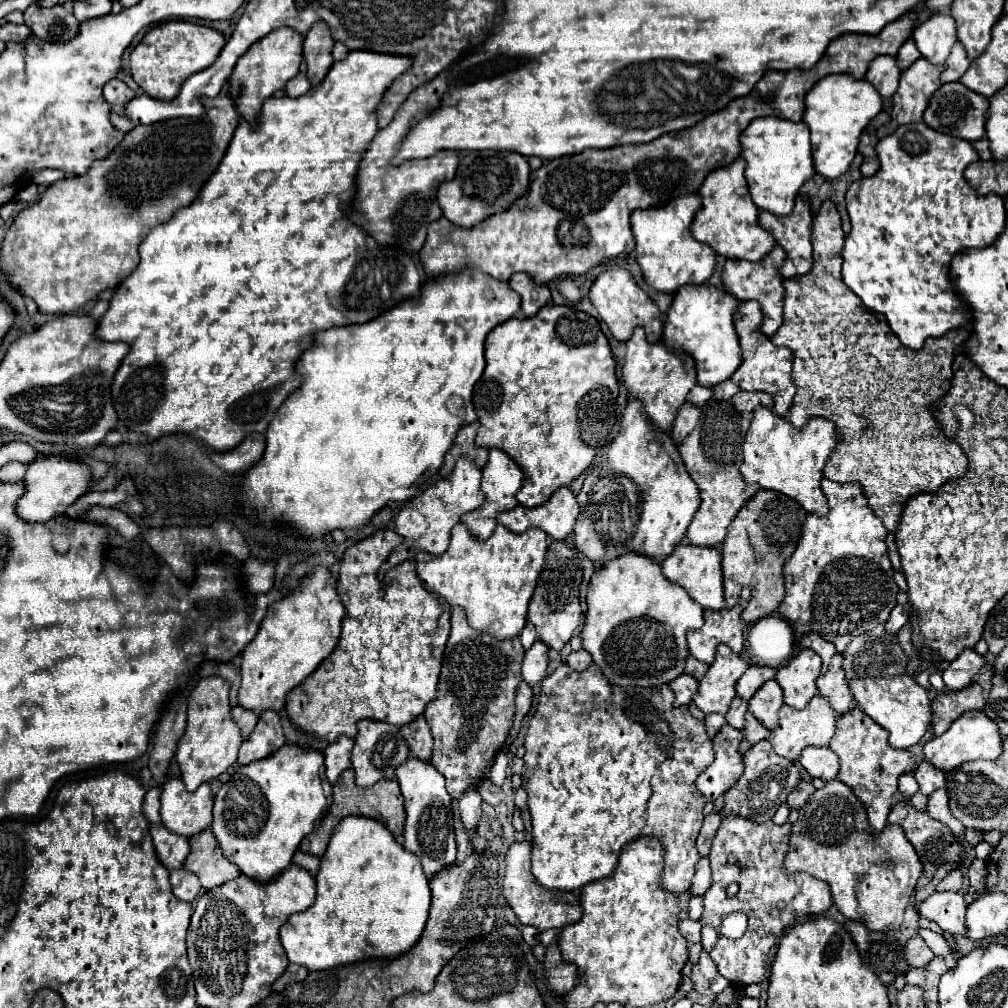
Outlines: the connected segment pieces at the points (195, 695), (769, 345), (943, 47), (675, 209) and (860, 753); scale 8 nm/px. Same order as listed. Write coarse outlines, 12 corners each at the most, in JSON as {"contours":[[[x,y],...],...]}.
{"contours":[[[200,679],[176,761],[188,791],[238,757],[226,679]],[[756,301],[740,303],[742,365],[732,381],[766,391],[786,417],[796,385],[792,351],[760,331]],[[934,13],[912,33],[920,53],[944,63],[956,43],[952,15]],[[700,193],[634,209],[646,281],[702,285],[716,253],[692,237]],[[860,707],[838,715],[828,745],[838,779],[868,811],[872,833],[888,823],[910,751]]]}

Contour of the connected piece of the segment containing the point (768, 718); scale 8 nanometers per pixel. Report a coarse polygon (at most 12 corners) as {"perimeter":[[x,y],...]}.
{"perimeter":[[766,681],[748,701],[750,713],[768,729],[776,727],[782,689]]}

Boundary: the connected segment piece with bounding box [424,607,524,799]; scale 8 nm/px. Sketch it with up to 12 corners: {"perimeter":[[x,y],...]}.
{"perimeter":[[452,607],[430,761],[452,799],[512,729],[520,637]]}

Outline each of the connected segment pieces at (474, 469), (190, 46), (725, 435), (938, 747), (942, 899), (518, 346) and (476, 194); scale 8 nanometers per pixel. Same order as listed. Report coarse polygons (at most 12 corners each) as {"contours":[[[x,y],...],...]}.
{"contours":[[[460,457],[450,477],[403,504],[404,541],[380,577],[420,551],[444,553],[452,527],[480,509],[480,467]],[[190,21],[150,29],[130,53],[146,95],[170,101],[216,61],[224,35]],[[710,399],[680,455],[700,489],[688,541],[718,547],[760,489],[740,475],[752,415]],[[982,711],[964,713],[926,741],[924,759],[942,771],[998,759],[998,727]],[[960,891],[934,893],[920,915],[962,935],[966,907]],[[544,305],[486,337],[476,445],[538,507],[618,433],[600,321]],[[466,151],[438,187],[448,221],[474,227],[526,195],[514,151]]]}

